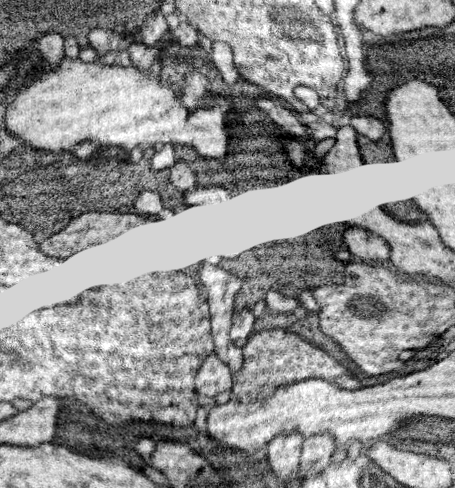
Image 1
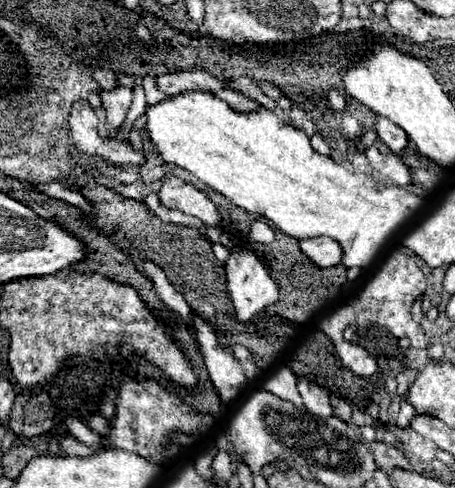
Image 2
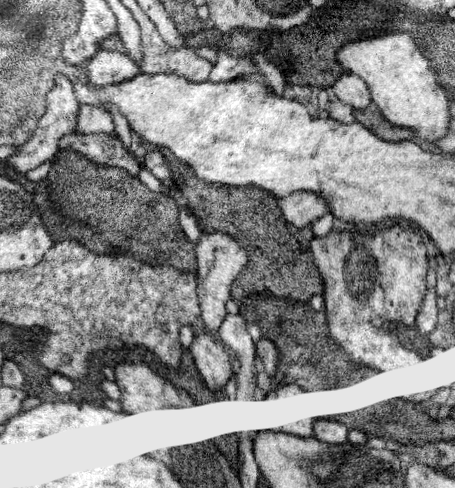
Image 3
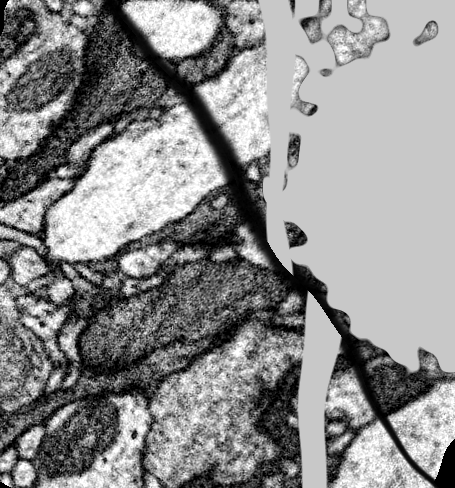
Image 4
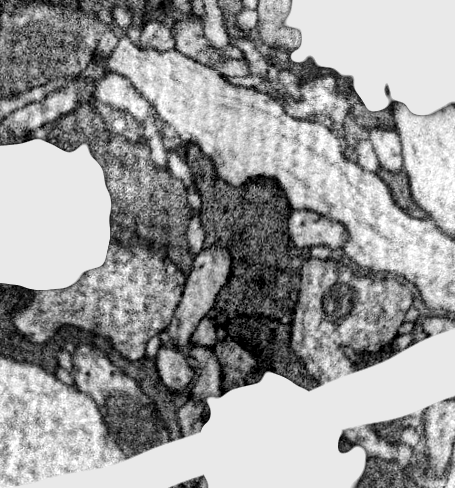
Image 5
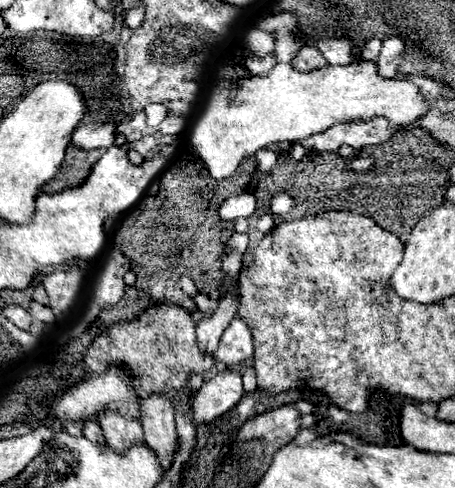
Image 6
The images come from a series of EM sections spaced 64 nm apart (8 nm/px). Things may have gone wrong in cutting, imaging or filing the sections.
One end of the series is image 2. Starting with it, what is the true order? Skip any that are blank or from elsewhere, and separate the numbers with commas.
2, 4, 3, 5, 6, 1

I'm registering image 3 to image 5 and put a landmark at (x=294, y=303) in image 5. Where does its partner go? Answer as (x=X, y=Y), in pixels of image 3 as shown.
(x=316, y=283)

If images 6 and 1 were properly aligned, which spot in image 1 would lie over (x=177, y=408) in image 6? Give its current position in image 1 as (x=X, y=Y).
(x=273, y=423)

